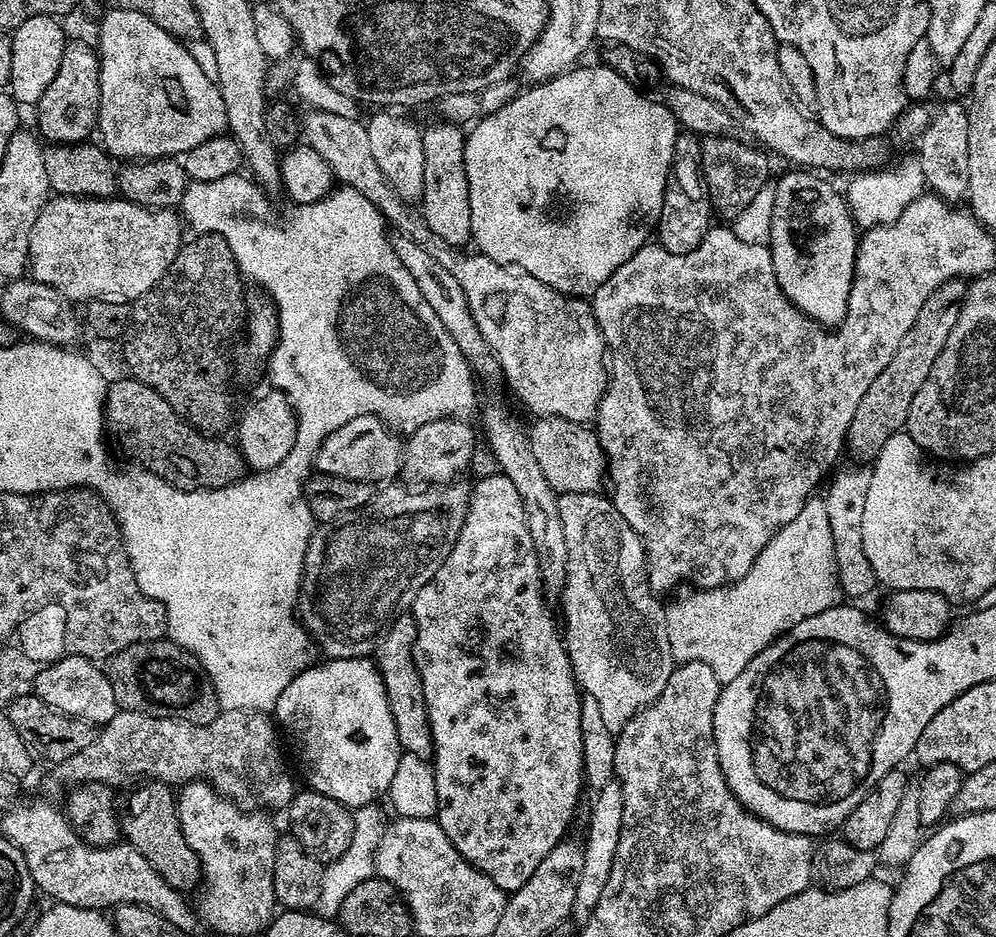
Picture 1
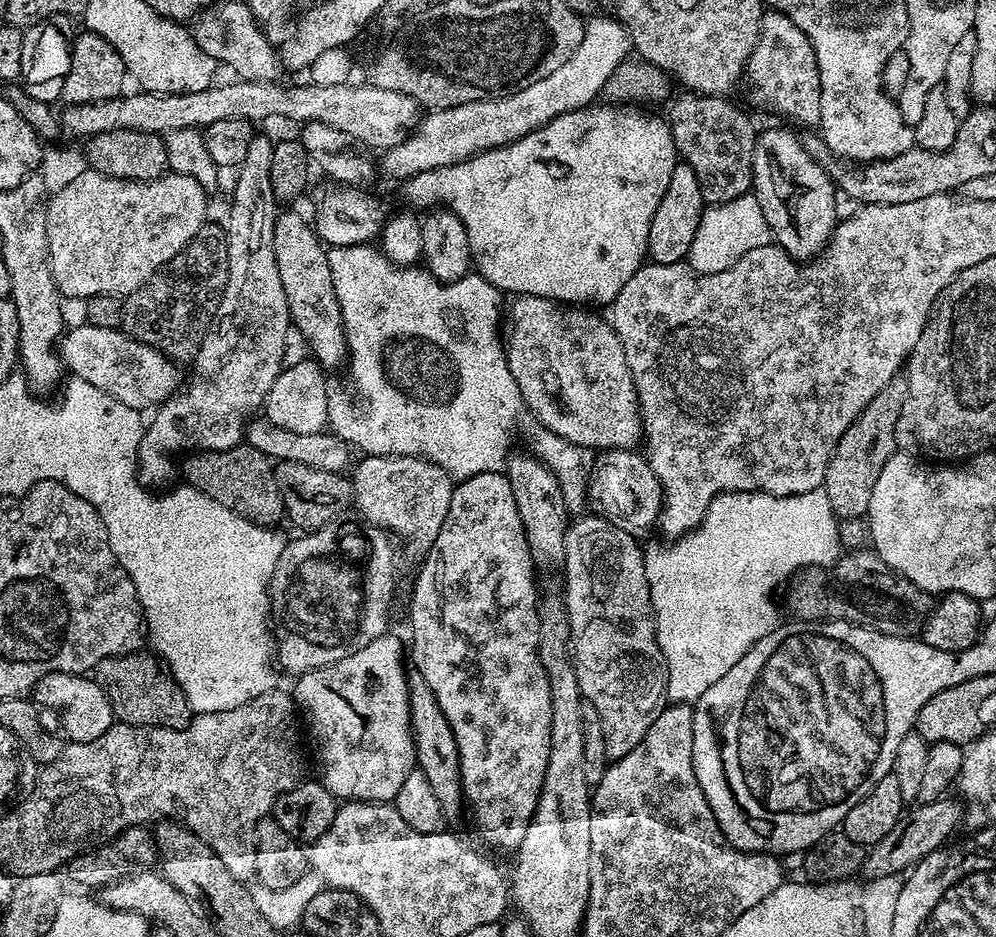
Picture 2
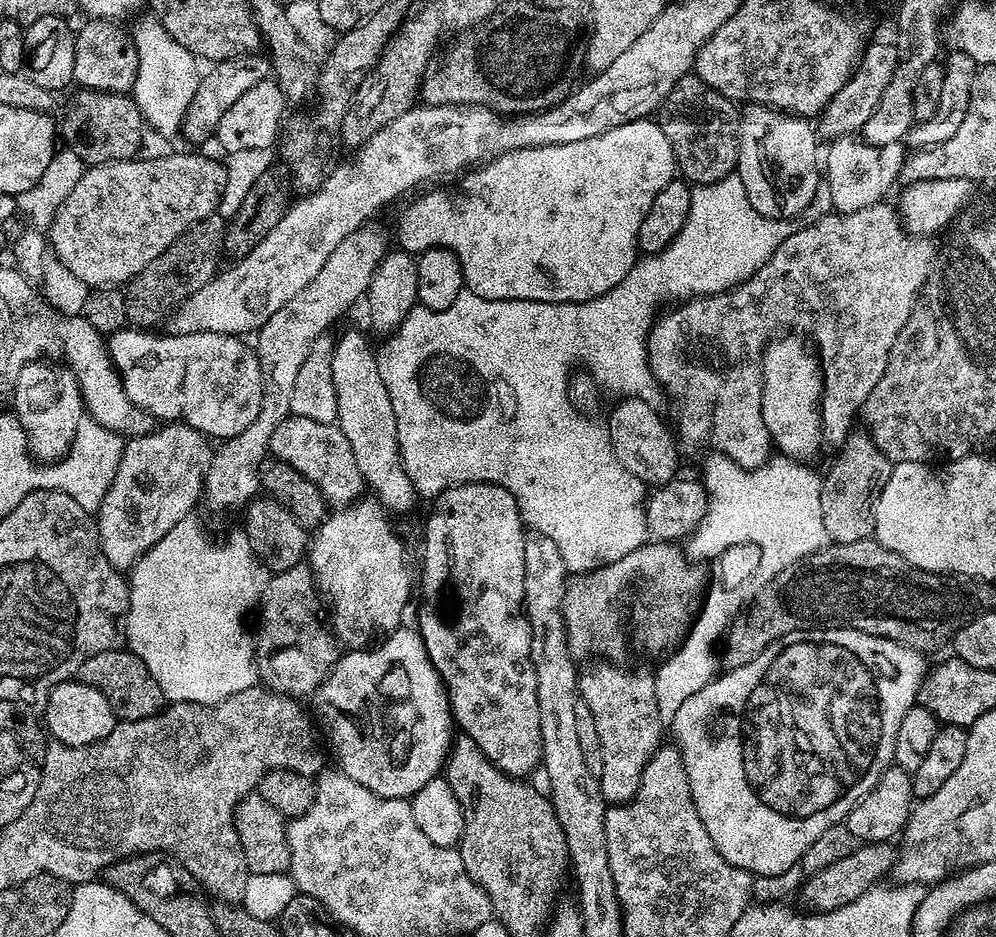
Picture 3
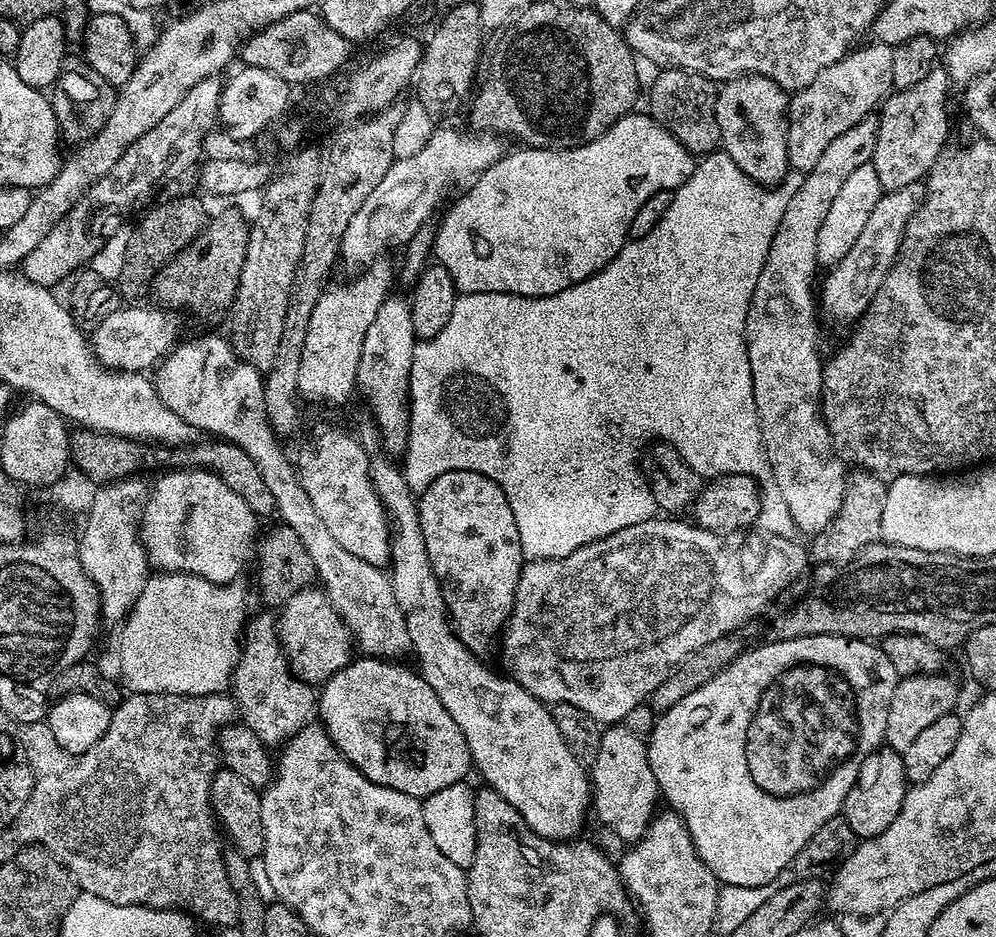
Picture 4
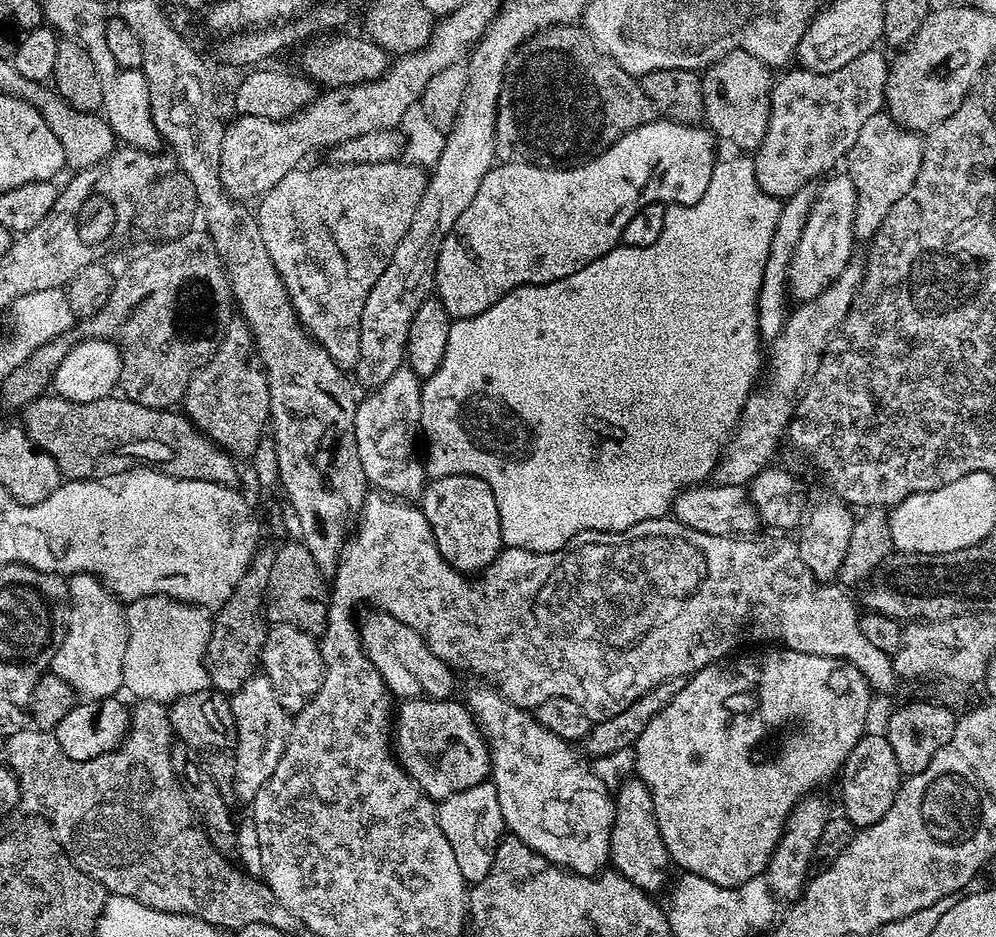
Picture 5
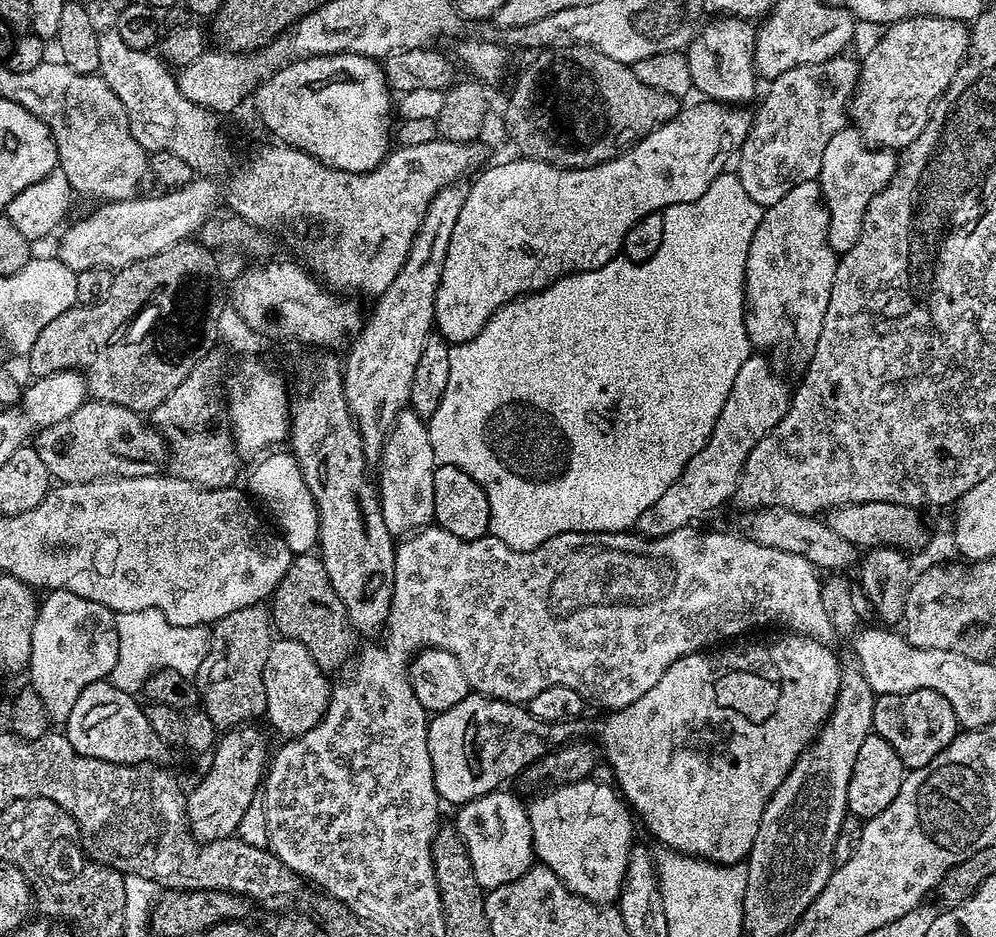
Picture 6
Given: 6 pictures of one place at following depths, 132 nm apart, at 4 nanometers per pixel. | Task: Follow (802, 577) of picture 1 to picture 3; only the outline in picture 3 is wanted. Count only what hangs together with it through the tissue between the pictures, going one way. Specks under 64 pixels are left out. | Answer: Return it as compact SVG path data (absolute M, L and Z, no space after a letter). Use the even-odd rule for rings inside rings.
M708 454L704 460L702 483L711 497L703 518L687 537L687 555L696 562L717 559L734 545L753 543L761 547L762 560L768 570L783 570L802 558L814 554L829 543L826 525L822 522L821 473L811 472L807 463L783 454L773 455L761 468L751 470L738 466L728 456ZM717 599L705 600L700 612L692 623L687 635L666 657L658 670L654 672L656 706L661 725L670 726L678 714L682 703L691 695L704 689L715 679L718 668L718 656L714 654L714 646L719 643L732 620L729 605Z

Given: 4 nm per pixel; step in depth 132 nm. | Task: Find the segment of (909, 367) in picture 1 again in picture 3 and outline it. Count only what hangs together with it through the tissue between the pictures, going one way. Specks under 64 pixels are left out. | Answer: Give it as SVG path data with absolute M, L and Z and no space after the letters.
M853 431L839 445L832 465L822 476L820 493L822 494L822 522L826 525L826 534L834 544L867 540L876 531L876 499L882 494L886 482L892 473L893 461L878 450L871 436L863 431Z

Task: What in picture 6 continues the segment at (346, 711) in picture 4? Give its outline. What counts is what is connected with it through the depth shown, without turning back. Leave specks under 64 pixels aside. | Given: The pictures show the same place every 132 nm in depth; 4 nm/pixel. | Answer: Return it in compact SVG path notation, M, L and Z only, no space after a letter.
M469 694L466 698L462 698L462 702L458 702L458 706L450 706L450 710L445 712L437 712L431 717L432 720L428 724L428 729L426 729L426 735L428 737L428 753L432 759L432 773L434 774L434 786L436 787L436 793L439 794L441 801L445 805L453 804L453 806L459 806L462 804L468 804L471 800L478 799L479 796L485 796L487 792L495 792L501 787L500 784L503 780L508 780L511 778L519 777L520 773L528 767L529 764L533 764L534 761L540 759L542 755L542 747L540 744L544 744L548 740L548 736L552 742L564 742L569 739L567 723L562 724L544 724L538 718L534 718L528 713L527 707L511 704L509 700L493 700L491 696L482 696L479 694Z

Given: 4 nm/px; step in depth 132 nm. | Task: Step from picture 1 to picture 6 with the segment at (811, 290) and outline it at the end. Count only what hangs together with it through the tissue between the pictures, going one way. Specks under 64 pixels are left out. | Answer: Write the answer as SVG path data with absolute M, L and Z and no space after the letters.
M724 16L705 23L686 49L693 89L697 93L700 91L701 97L721 104L747 105L747 100L756 92L758 81L758 73L752 63L755 49L756 28L749 21L738 16Z

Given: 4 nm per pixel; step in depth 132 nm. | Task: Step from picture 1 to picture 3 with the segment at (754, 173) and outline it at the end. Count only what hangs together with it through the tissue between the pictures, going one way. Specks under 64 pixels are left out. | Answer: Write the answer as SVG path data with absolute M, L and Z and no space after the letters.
M687 74L673 86L658 109L658 123L666 142L674 150L679 175L693 185L718 182L736 172L740 149L740 117L733 101L702 82L695 74Z

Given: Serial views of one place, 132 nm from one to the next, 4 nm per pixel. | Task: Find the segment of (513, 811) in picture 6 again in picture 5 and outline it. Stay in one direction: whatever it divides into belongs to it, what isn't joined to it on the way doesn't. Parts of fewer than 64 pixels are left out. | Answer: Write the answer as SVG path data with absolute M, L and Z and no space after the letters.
M485 782L470 786L470 790L450 794L450 798L439 801L436 817L438 826L442 826L442 834L446 834L446 842L450 842L450 850L454 850L454 858L458 861L458 870L462 870L462 878L469 885L477 884L479 880L486 878L496 857L496 847L506 836L496 787Z

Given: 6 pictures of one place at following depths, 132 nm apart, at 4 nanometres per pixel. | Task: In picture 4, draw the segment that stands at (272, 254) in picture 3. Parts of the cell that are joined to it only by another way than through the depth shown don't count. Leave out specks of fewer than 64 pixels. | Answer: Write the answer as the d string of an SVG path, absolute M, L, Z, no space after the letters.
M121 306L95 325L90 343L97 360L109 370L117 372L144 372L160 364L174 348L180 332L180 320L175 311L160 306L152 308L127 308Z

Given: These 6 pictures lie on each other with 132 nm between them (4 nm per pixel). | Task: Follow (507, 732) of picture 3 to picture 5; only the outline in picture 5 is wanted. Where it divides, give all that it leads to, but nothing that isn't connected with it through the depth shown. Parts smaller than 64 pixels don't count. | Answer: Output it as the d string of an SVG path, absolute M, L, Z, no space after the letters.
M445 474L429 479L423 495L419 497L418 506L426 514L426 522L430 522L432 541L438 546L442 558L459 572L483 572L505 547L498 518L498 502L494 502L494 490L490 490L482 478Z

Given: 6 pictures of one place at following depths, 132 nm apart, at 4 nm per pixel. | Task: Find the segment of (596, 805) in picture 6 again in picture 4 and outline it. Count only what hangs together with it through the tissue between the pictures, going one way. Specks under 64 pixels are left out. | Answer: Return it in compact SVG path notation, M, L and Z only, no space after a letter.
M381 455L371 457L368 469L374 490L384 504L384 511L388 513L392 529L390 579L394 586L394 598L398 598L398 606L402 606L402 614L406 618L406 630L410 633L412 652L420 663L418 671L421 681L428 684L430 690L434 690L434 694L438 694L438 702L446 706L446 714L450 714L450 718L458 722L458 730L464 732L475 771L478 770L484 775L483 783L502 794L502 798L506 798L506 802L510 802L510 806L514 806L514 810L522 814L530 830L548 840L571 841L579 837L583 833L580 831L584 828L584 811L588 812L593 803L592 785L585 765L581 764L578 758L574 758L574 754L570 754L570 746L566 746L566 738L562 738L549 705L534 698L534 694L527 692L511 675L487 668L480 661L483 659L477 653L471 652L457 638L456 629L448 618L448 607L440 583L426 554L417 497L410 490L403 471L397 465L395 468L387 455Z

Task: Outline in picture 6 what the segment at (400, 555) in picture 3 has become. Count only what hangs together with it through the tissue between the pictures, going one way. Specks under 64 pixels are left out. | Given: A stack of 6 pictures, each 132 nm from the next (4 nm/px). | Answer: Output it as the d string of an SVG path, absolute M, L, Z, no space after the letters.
M287 638L273 639L266 657L264 678L266 720L281 732L281 737L306 734L324 719L324 712L328 709L330 680L318 662L310 658L310 650L306 650L302 642Z

